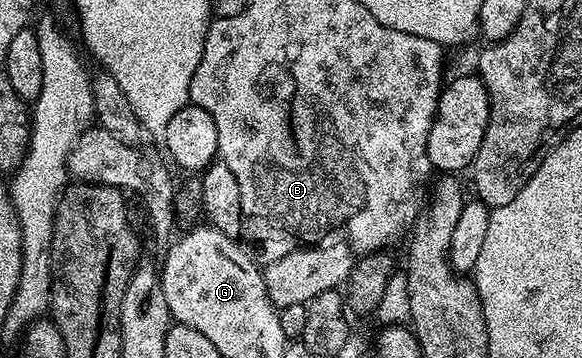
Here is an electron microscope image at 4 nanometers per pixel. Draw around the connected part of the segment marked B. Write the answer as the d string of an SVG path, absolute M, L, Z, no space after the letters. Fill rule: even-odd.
M293 90L289 102L277 102L277 106L281 106L277 138L249 166L249 182L241 174L235 174L241 205L240 237L261 253L260 261L265 264L306 244L320 243L328 230L348 227L352 218L369 210L365 158L361 158L361 150L353 150L341 138L329 106L317 102L317 98L309 98L309 94L301 94L301 90Z

